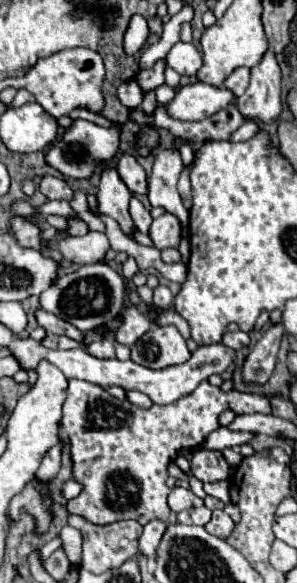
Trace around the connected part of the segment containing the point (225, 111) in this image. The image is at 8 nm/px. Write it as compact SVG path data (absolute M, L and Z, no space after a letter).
M234 102L200 122L172 120L162 106L158 106L152 116L144 116L144 112L140 112L140 108L136 108L130 112L130 120L138 122L140 126L154 124L156 128L166 128L172 136L176 136L192 146L200 146L208 140L228 140L232 136L232 132L238 130L246 122L246 118L240 114L240 110Z

